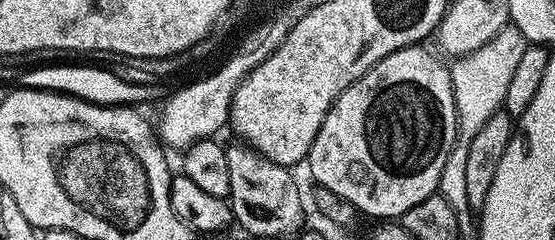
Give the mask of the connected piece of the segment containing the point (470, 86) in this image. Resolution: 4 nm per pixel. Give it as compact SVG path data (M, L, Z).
M508 25L488 41L488 45L480 45L472 53L453 60L450 67L450 80L454 86L454 104L458 118L458 132L454 138L454 148L448 153L448 161L444 165L444 173L438 182L438 191L442 193L461 193L464 189L464 164L468 157L468 149L472 146L472 137L480 133L484 121L499 110L504 101L506 86L512 81L516 65L524 49L528 46L526 39L513 25Z

